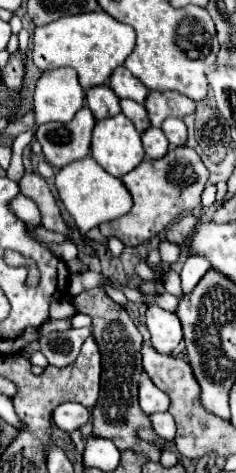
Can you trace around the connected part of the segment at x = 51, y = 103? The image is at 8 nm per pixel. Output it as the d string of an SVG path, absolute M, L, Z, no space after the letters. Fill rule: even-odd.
M60 67L44 71L36 81L34 91L34 115L36 125L58 121L72 121L74 113L84 107L84 89L78 83L78 75L72 67Z

